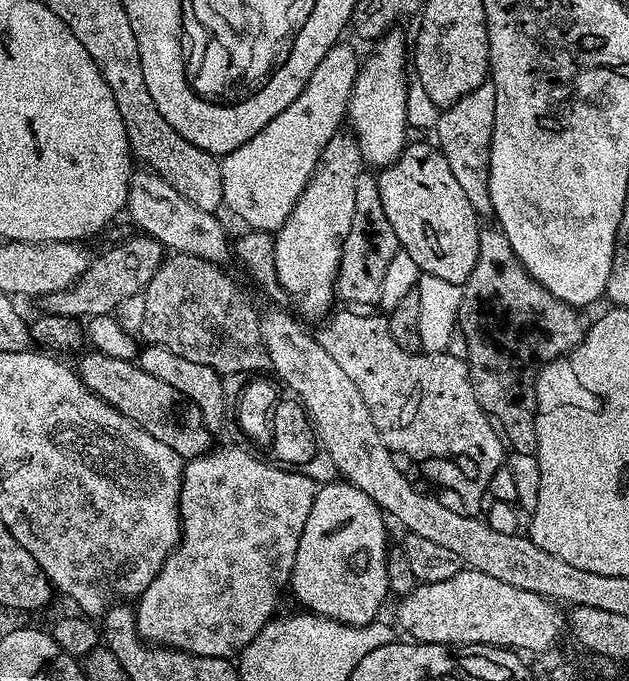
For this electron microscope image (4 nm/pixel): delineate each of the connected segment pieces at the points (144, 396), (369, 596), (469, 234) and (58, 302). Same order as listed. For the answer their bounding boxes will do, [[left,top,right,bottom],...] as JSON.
[[78,350,214,461],[290,482,390,624],[378,143,482,286],[43,234,166,316]]

